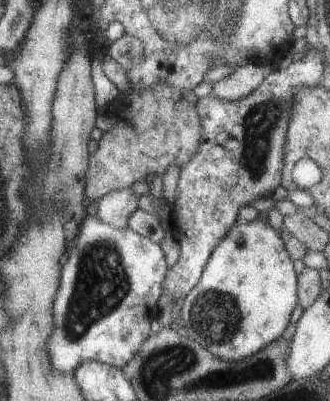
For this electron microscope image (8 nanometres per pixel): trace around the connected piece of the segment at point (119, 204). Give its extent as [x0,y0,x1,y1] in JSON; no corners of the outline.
[96,188,138,228]

